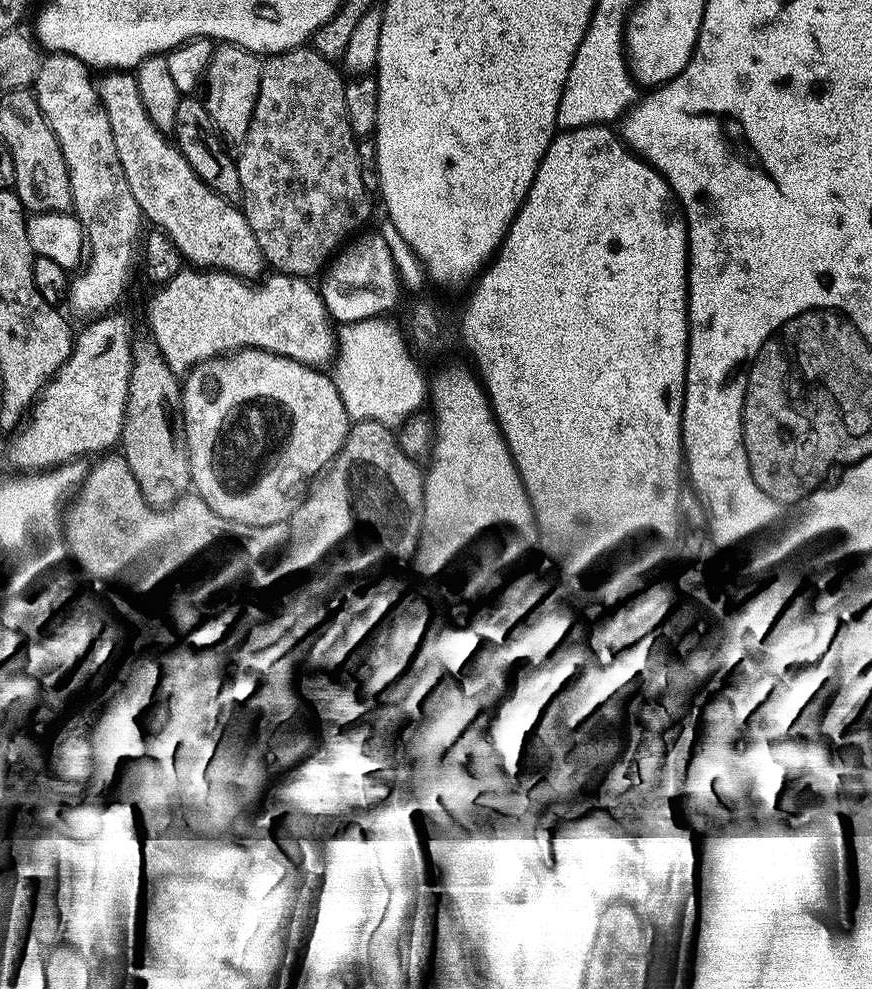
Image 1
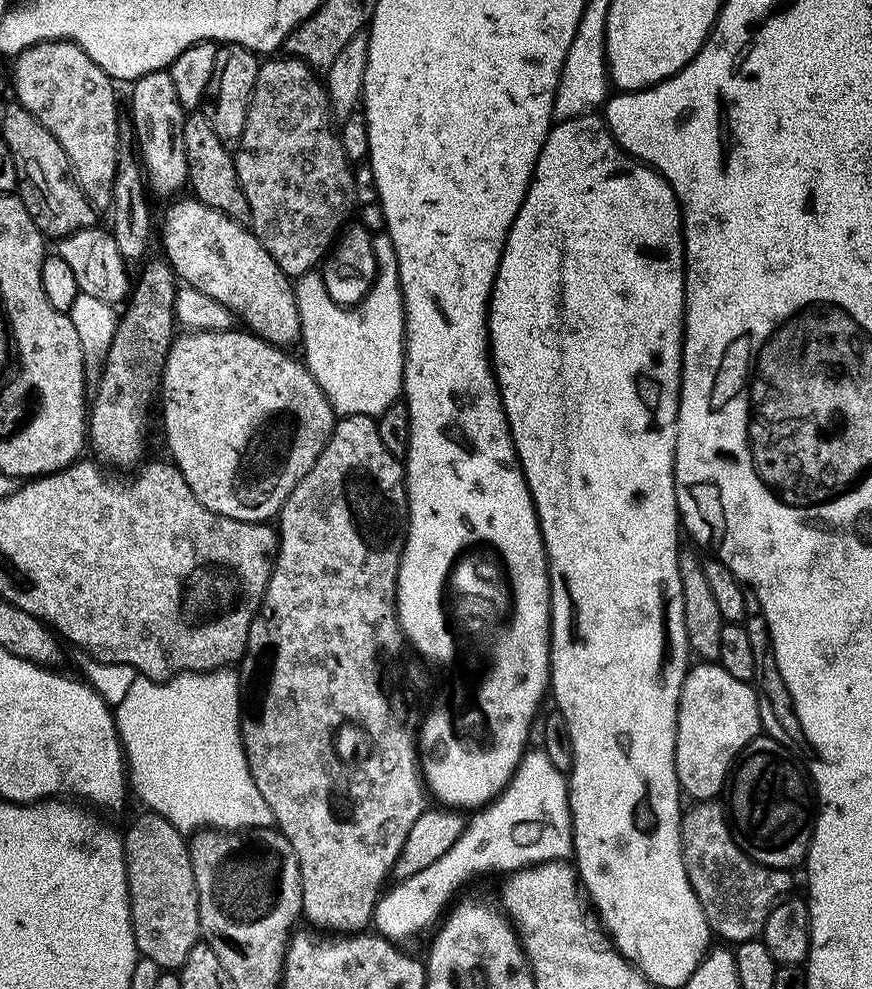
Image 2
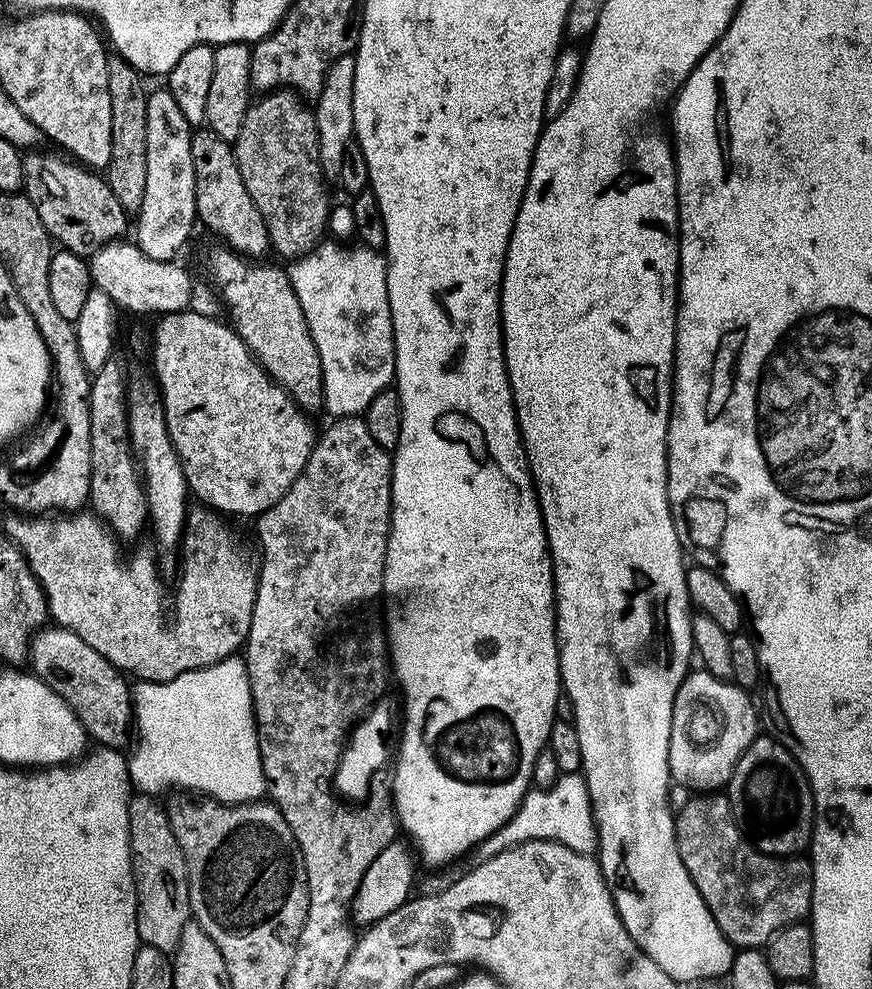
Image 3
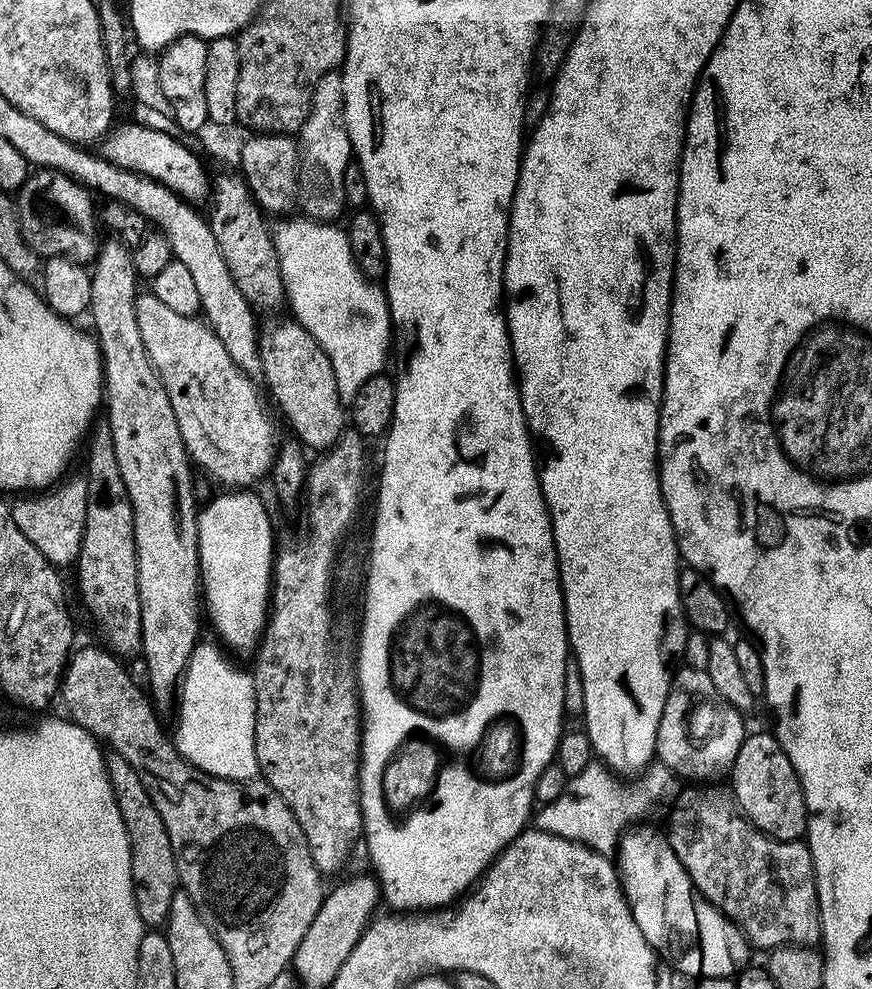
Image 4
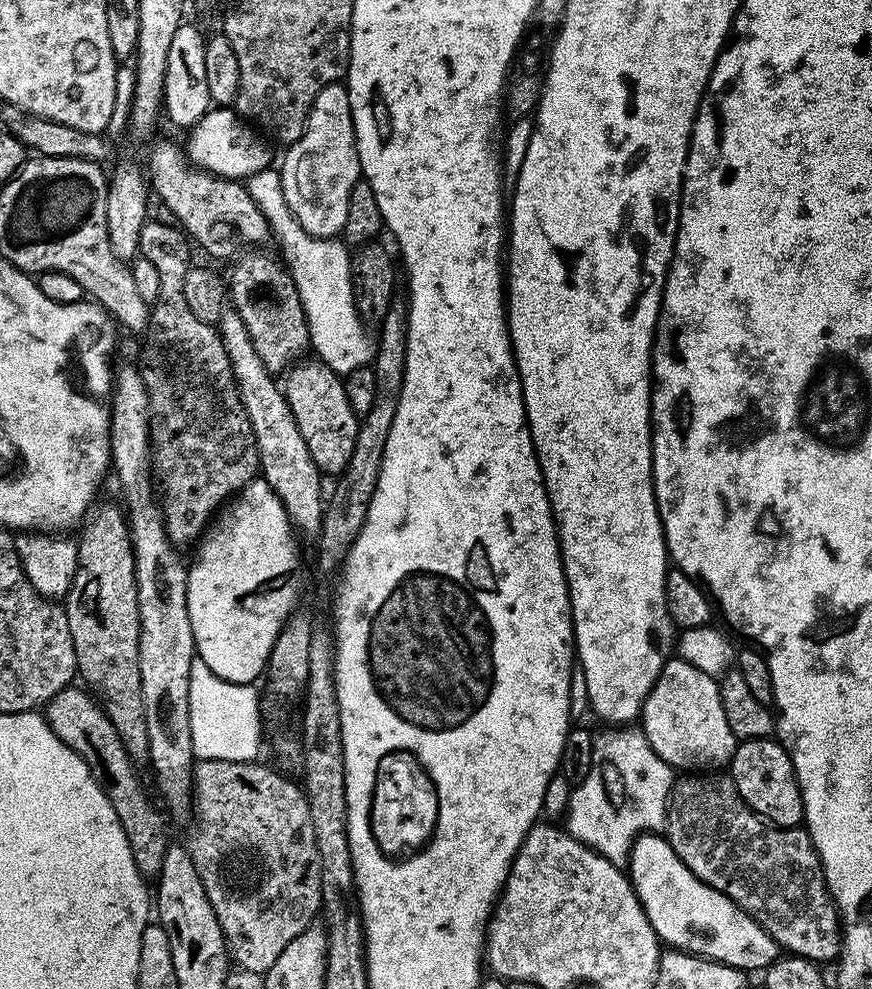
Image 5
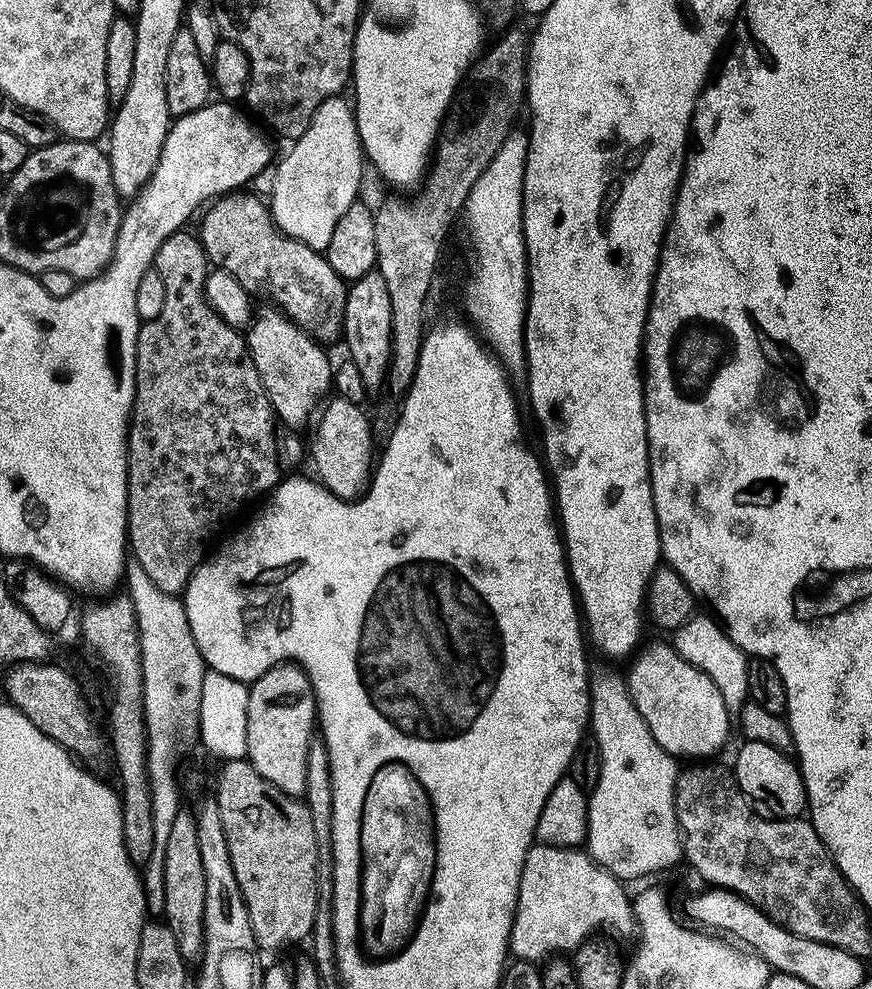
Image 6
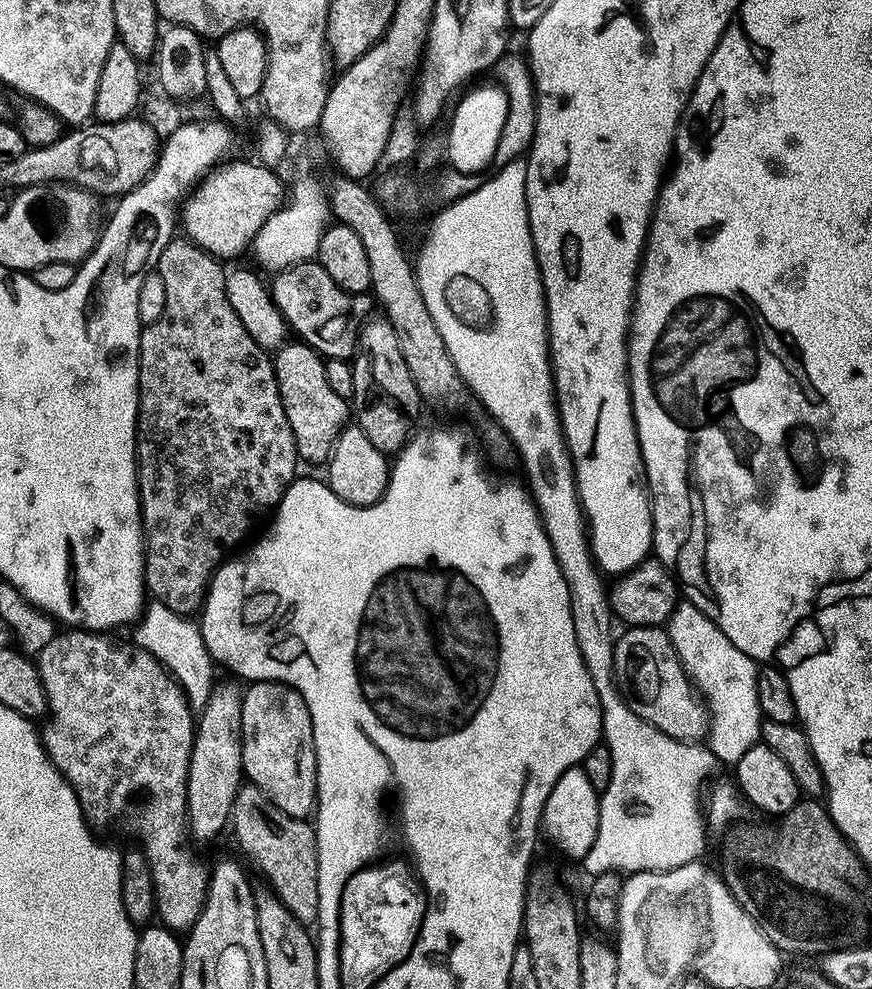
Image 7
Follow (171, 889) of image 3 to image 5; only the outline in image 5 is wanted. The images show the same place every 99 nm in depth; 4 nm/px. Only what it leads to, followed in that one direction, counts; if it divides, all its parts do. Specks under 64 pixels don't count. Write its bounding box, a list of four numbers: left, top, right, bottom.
[45,687,170,878]

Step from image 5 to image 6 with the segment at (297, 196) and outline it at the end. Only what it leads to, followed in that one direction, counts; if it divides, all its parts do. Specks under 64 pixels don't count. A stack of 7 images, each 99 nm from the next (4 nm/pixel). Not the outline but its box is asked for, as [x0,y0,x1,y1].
[268,95,366,251]

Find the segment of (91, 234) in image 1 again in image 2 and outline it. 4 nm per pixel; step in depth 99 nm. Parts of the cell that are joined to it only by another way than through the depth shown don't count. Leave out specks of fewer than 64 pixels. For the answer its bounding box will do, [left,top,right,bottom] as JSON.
[12,40,122,210]

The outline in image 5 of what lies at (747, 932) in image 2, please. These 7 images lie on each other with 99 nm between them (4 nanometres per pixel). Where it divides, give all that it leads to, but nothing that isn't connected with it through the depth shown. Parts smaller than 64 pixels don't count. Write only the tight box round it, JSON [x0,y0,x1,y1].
[663,774,842,962]

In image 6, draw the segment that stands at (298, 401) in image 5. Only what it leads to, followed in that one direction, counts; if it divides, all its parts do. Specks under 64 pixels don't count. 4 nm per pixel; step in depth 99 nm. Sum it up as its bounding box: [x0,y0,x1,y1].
[312,398,374,502]

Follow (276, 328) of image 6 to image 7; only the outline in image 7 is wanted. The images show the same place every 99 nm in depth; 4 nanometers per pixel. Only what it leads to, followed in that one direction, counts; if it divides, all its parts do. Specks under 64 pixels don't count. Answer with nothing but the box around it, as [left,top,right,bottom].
[275,342,350,465]

